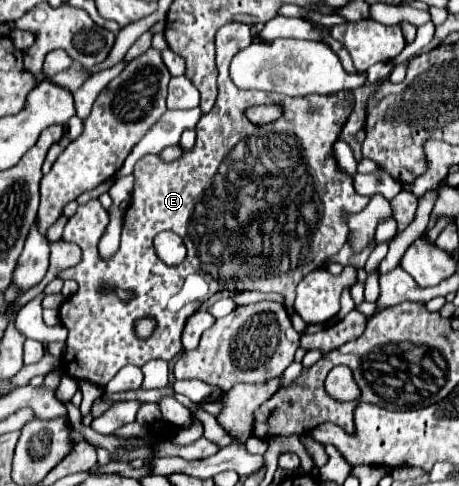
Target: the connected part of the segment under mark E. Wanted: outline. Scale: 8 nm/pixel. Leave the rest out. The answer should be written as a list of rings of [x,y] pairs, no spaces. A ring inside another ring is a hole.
[[[229,23],[217,31],[215,45],[219,69],[219,97],[211,113],[203,115],[195,127],[195,149],[191,153],[183,153],[181,159],[171,163],[161,161],[157,155],[145,155],[135,163],[135,189],[131,195],[131,205],[125,211],[121,247],[109,261],[103,261],[97,253],[97,241],[109,223],[109,213],[103,209],[99,199],[91,199],[89,203],[81,205],[65,225],[63,239],[77,243],[83,251],[81,263],[71,269],[65,269],[59,275],[61,279],[75,279],[79,283],[77,293],[67,297],[59,309],[61,323],[69,329],[67,347],[61,357],[61,367],[67,367],[63,369],[63,373],[67,373],[69,377],[105,387],[115,377],[115,373],[129,363],[145,365],[155,357],[173,357],[181,349],[181,333],[187,317],[193,315],[201,303],[193,301],[171,313],[167,311],[167,301],[181,291],[185,277],[191,273],[199,273],[205,277],[205,281],[209,283],[209,295],[223,289],[275,291],[285,297],[287,307],[293,311],[295,285],[301,281],[301,277],[305,277],[305,273],[319,269],[323,261],[327,261],[343,247],[349,235],[349,225],[345,217],[363,211],[369,203],[369,197],[361,197],[355,193],[353,179],[337,169],[331,151],[331,145],[335,143],[353,107],[351,93],[339,91],[333,95],[279,99],[279,95],[267,91],[243,91],[235,87],[235,83],[231,83],[229,79],[229,63],[233,55],[245,49],[251,41],[253,31],[249,25],[243,23]],[[253,105],[281,105],[283,115],[273,123],[253,125],[245,115],[245,111]],[[237,147],[245,147],[245,153],[239,155],[237,151],[237,155],[233,155]],[[241,207],[259,207],[259,215],[255,219],[241,217]],[[161,231],[173,231],[183,239],[187,247],[187,257],[183,263],[169,267],[157,257],[153,249],[153,239]],[[109,287],[133,289],[137,297],[125,305],[119,301],[113,289],[109,291]],[[145,315],[157,319],[157,329],[151,339],[139,341],[133,333],[133,321]]]

